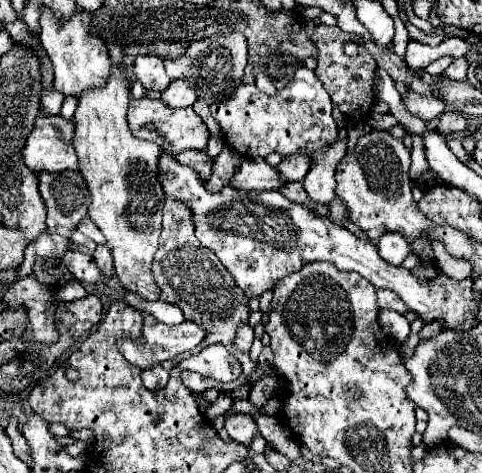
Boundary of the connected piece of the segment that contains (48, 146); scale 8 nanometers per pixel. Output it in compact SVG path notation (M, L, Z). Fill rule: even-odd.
M39 115L27 147L23 147L23 159L27 167L35 171L65 171L79 169L79 157L73 147L75 121L63 115Z

